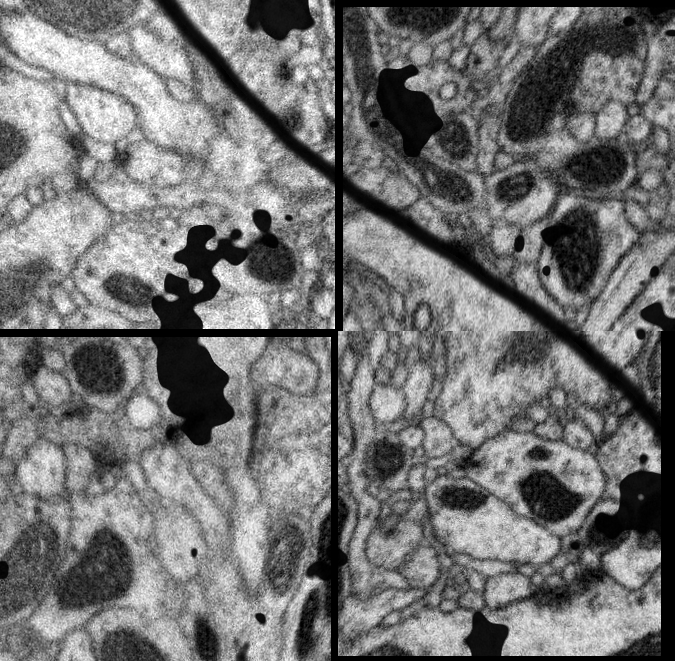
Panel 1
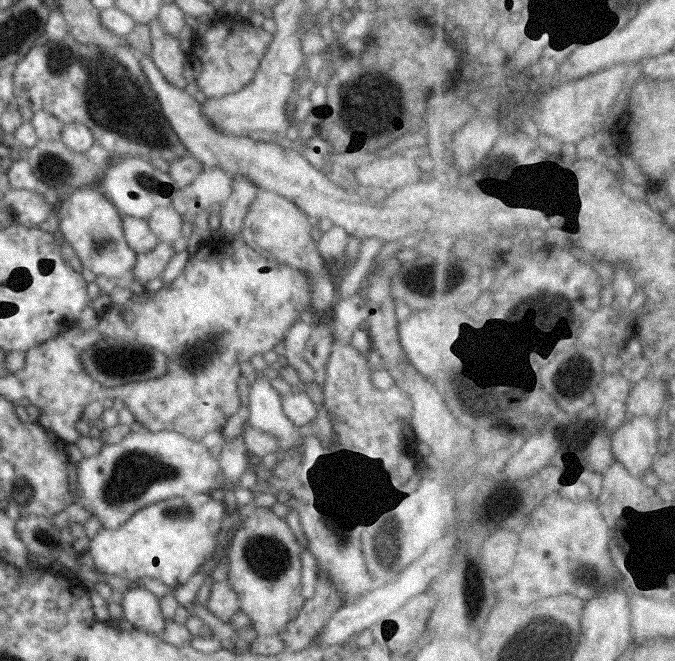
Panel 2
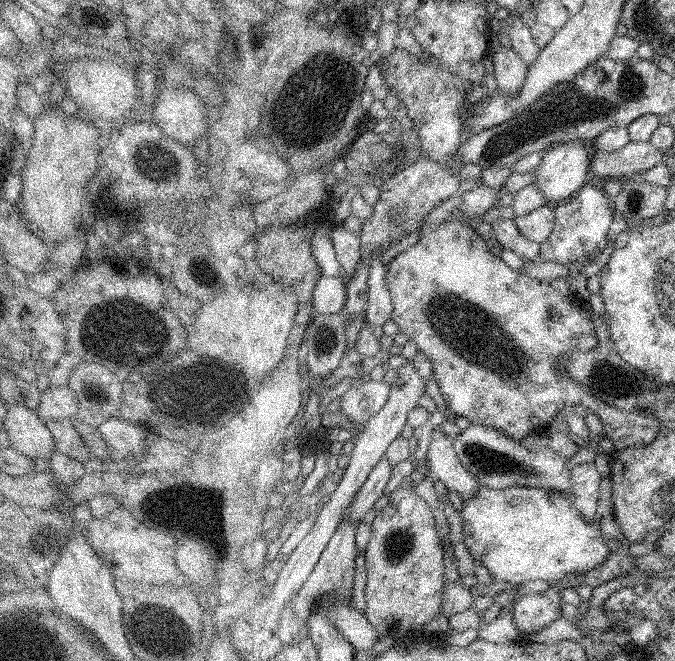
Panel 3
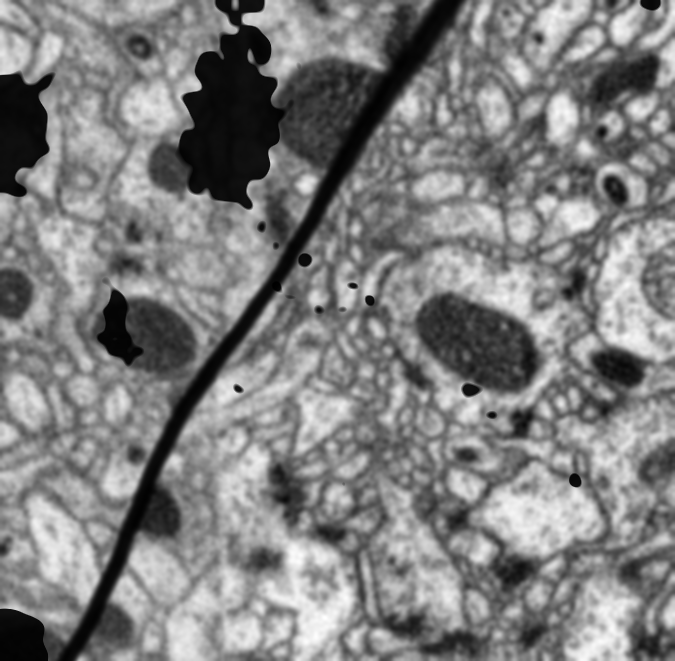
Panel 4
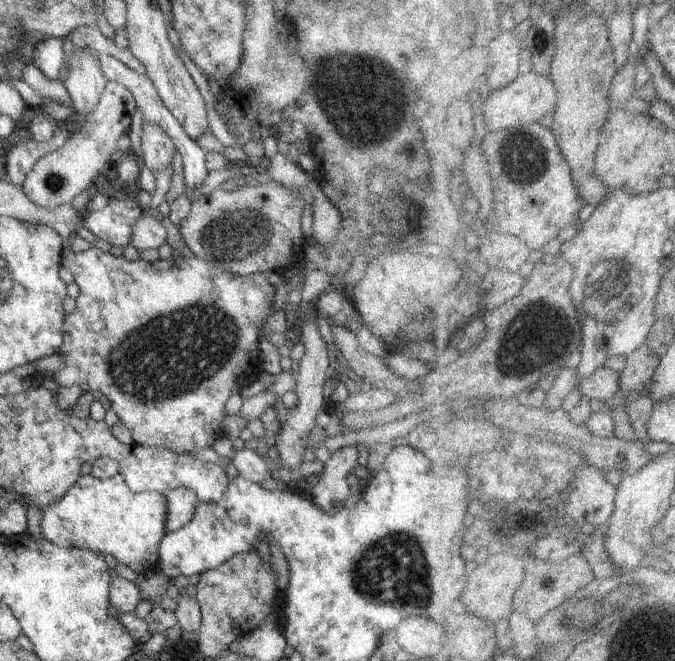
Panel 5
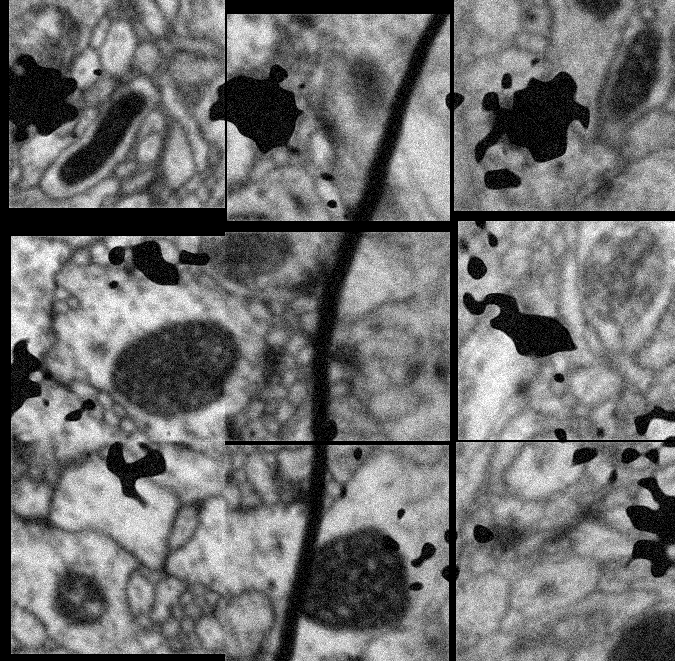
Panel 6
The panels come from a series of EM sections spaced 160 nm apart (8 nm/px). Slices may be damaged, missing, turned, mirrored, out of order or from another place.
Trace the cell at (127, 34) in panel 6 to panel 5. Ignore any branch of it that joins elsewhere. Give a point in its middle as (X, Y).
(84, 82)

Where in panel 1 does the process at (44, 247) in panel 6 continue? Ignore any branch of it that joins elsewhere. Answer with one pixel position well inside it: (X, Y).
(618, 332)

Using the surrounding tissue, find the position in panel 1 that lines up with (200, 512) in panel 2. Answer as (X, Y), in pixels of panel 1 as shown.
(466, 497)

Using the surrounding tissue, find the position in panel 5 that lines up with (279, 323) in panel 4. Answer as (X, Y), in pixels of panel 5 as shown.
(377, 333)

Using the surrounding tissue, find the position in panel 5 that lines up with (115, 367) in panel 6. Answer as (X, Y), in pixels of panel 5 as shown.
(103, 358)

